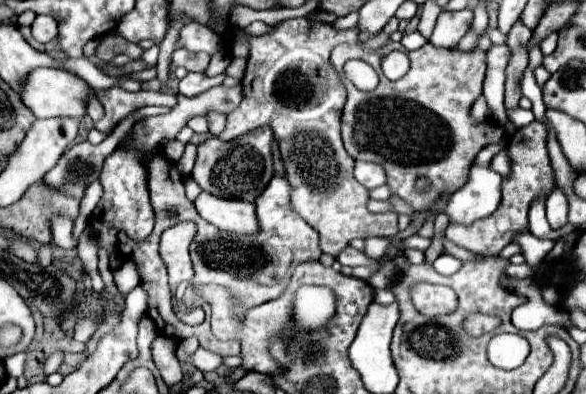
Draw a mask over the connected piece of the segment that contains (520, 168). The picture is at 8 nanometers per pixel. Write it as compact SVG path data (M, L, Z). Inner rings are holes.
M533 121L531 125L517 129L507 143L507 153L511 159L511 173L503 177L501 183L501 203L499 209L495 213L491 213L485 219L479 219L471 225L463 225L463 223L449 223L447 227L447 239L453 241L459 247L465 247L473 253L479 255L499 255L499 251L511 243L513 235L527 229L529 221L527 221L527 211L531 201L537 195L549 195L551 189L555 187L553 183L553 171L551 171L551 161L549 161L549 153L547 153L547 129L543 123Z

